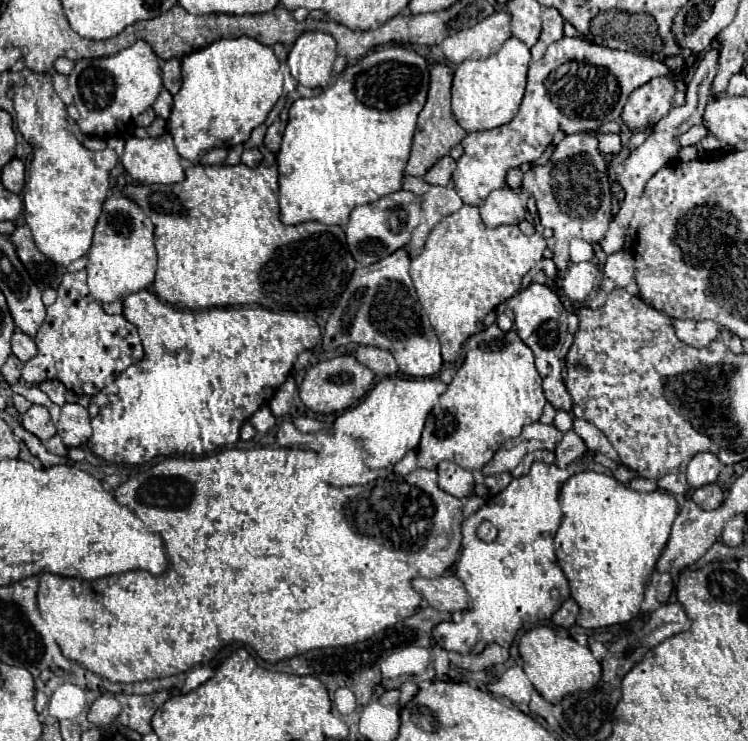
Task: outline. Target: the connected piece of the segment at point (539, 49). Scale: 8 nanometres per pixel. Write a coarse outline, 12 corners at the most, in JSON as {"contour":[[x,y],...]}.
{"contour":[[554,7],[542,13],[542,33],[530,49],[534,61],[552,43],[564,37],[560,17]]}

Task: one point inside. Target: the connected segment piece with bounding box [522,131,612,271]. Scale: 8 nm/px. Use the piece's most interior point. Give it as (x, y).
(572, 192)

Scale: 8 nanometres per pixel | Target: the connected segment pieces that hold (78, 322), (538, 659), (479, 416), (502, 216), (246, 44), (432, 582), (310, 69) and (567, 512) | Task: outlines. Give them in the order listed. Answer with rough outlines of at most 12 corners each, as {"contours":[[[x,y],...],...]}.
{"contours":[[[66,273],[22,379],[92,397],[142,361],[138,329]],[[550,627],[520,639],[524,673],[548,703],[602,679],[590,647]],[[492,325],[432,409],[420,465],[478,471],[538,421],[532,351]],[[508,187],[488,195],[486,227],[520,225],[526,195]],[[250,37],[182,61],[168,127],[180,157],[246,143],[282,97]],[[418,577],[414,589],[430,607],[464,613],[470,595],[458,577]],[[306,31],[288,55],[306,87],[329,85],[338,57],[332,35]],[[580,471],[556,557],[598,629],[640,613],[674,495]]]}

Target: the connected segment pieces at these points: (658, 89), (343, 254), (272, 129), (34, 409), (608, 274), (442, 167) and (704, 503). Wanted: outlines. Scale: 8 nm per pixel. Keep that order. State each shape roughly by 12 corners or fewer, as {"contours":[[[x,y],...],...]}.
{"contours":[[[678,75],[650,79],[622,111],[640,131],[672,107]],[[194,165],[128,191],[180,309],[320,325],[356,261],[338,225],[282,225],[278,167]],[[284,123],[268,127],[264,145],[278,153],[284,135]],[[32,405],[22,415],[22,427],[40,441],[56,435],[50,413]],[[622,250],[608,257],[604,291],[626,287],[634,279],[634,254]],[[444,157],[424,175],[432,185],[448,185],[456,161]],[[718,485],[696,489],[692,499],[700,509],[718,509],[724,493]]]}

